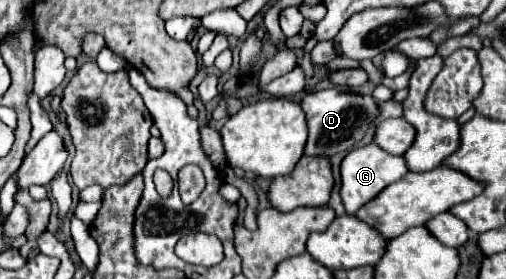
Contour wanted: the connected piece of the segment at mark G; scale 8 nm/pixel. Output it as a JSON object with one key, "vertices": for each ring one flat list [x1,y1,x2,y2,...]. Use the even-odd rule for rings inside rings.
{"vertices":[[375,143,349,151,349,155,341,163,341,181,343,181,341,199,343,199,347,213,351,213,351,215,357,213,357,209,361,209,367,201,375,199,387,185,399,181,407,171,409,169,405,165,405,157,391,155]]}

